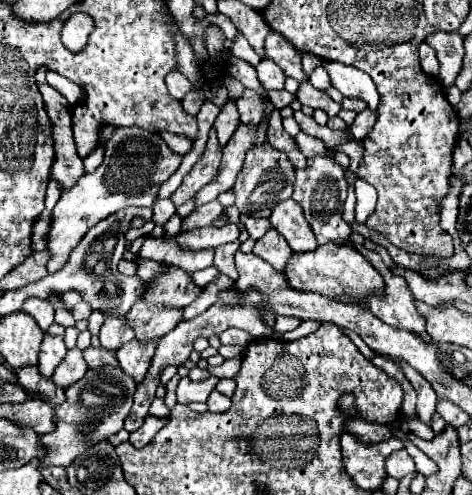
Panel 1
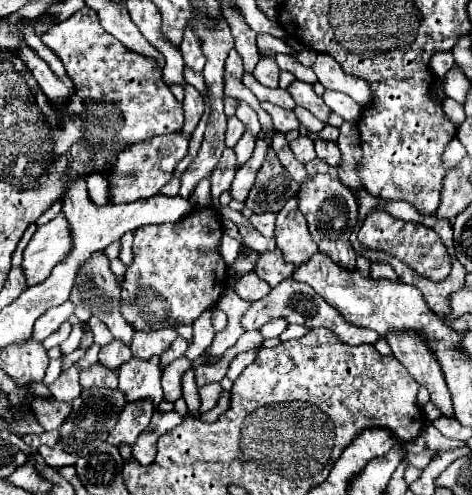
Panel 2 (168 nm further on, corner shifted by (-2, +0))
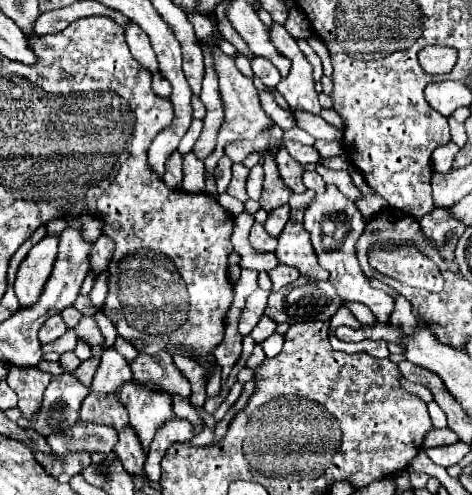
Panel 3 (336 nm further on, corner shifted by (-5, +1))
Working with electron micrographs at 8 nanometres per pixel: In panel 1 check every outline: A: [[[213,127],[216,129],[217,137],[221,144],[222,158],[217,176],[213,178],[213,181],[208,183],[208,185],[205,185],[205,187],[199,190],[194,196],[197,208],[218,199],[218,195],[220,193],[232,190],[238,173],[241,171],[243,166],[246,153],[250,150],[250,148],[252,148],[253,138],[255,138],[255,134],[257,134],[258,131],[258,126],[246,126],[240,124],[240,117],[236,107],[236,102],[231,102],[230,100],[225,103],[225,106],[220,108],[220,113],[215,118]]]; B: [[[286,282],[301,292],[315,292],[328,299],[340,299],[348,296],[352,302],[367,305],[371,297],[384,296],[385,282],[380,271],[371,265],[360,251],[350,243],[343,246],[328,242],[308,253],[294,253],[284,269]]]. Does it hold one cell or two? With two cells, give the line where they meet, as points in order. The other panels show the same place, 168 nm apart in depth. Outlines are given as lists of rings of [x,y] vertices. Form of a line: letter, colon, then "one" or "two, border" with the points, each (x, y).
A: two, border (239, 123), (228, 141), (221, 147)
B: one

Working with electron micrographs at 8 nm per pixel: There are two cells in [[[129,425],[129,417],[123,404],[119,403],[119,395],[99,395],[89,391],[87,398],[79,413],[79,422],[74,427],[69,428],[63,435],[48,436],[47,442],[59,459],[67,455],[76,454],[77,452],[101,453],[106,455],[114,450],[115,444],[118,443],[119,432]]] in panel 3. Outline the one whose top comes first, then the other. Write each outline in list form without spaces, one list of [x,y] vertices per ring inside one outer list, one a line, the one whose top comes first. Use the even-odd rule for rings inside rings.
[[[89,391],[87,398],[83,400],[83,404],[79,413],[79,421],[85,423],[101,424],[111,426],[116,433],[129,425],[129,417],[123,404],[119,403],[119,395],[99,395]]]
[[[79,421],[63,435],[48,436],[47,442],[59,459],[77,452],[106,455],[114,450],[118,435],[111,426]]]

